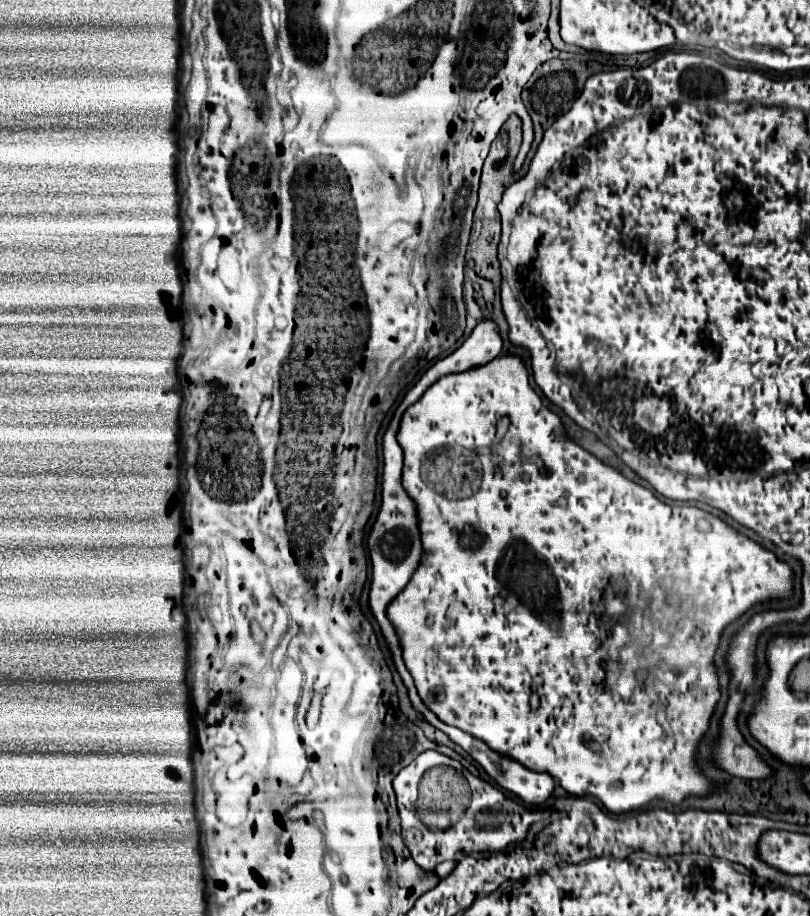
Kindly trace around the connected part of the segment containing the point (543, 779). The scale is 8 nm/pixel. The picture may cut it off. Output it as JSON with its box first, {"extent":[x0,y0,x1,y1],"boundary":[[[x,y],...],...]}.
{"extent":[461,736,555,806],"boundary":[[[461,736],[461,748],[477,764],[481,764],[485,768],[485,772],[503,790],[513,792],[523,802],[539,806],[539,804],[545,804],[551,798],[553,788],[555,788],[555,782],[553,782],[551,776],[529,772],[529,768],[517,764],[515,760],[501,758],[501,756],[497,756],[497,752],[493,752],[489,748],[481,748],[481,744],[477,744],[477,738],[465,740],[465,736]]]}

